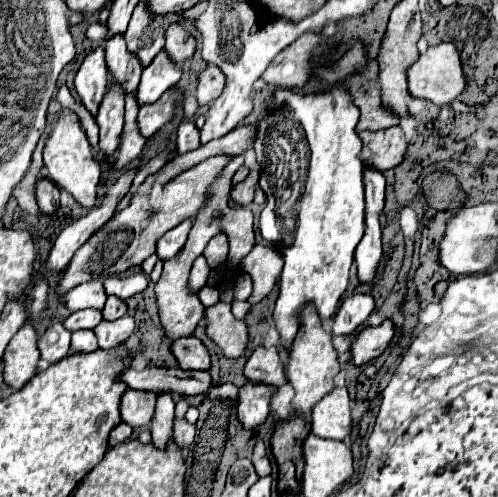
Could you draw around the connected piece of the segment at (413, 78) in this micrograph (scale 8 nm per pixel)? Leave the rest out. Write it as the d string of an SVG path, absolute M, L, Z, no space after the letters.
M443 42L437 46L429 46L425 54L419 54L417 62L413 62L407 70L407 82L409 82L409 94L413 98L425 98L433 104L449 104L465 90L465 78L461 70L461 60L453 44Z

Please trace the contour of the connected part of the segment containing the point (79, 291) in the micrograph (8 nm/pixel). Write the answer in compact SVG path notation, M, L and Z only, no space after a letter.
M91 280L85 284L75 286L65 294L65 308L69 312L77 312L83 308L95 308L101 310L105 306L105 290L103 290L103 280Z

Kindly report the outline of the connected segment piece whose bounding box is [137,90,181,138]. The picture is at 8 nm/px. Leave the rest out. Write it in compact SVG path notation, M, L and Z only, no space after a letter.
M177 90L165 92L157 102L141 106L139 108L139 130L145 138L151 138L163 124L167 124L173 118L175 112L175 100L179 100L181 94Z

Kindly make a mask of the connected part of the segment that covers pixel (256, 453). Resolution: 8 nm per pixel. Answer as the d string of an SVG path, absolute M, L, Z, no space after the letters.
M259 440L253 448L253 456L251 456L251 462L255 466L255 472L259 478L263 476L269 476L271 474L271 464L269 464L269 458L267 458L267 450L265 450L265 444Z

